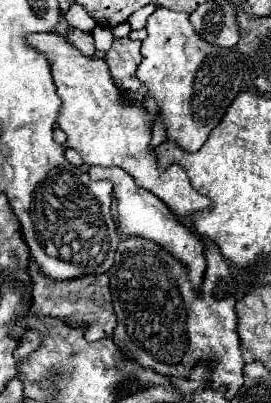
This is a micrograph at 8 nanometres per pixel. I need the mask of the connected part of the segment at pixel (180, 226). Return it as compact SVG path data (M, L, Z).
M91 166L89 168L91 180L109 180L113 184L113 196L117 200L117 226L121 236L141 236L145 240L151 240L165 248L173 258L177 258L189 272L189 280L195 290L201 292L201 282L205 274L205 242L201 236L195 236L193 230L189 230L169 208L163 200L159 200L155 194L149 190L143 190L135 184L135 180L123 172L121 168L101 168L101 166Z

